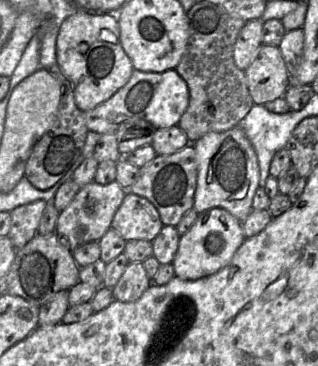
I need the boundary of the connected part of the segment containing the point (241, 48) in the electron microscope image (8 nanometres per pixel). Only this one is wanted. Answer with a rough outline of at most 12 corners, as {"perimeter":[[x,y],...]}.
{"perimeter":[[255,19],[241,29],[234,62],[245,71],[260,50],[263,24]]}

